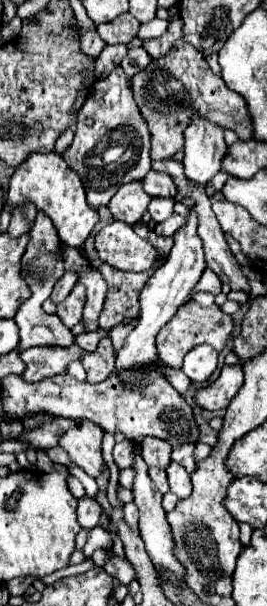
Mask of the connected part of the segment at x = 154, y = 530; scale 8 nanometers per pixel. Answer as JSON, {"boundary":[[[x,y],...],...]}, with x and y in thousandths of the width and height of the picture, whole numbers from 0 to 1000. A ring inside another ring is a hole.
{"boundary":[[[502,728],[502,738],[509,738],[509,751],[502,751],[502,777],[509,777],[509,787],[502,787],[502,800],[494,800],[494,814],[502,814],[502,830],[517,833],[524,840],[524,863],[517,863],[517,873],[524,873],[524,886],[539,889],[547,896],[547,909],[569,922],[577,932],[592,932],[599,939],[629,939],[637,946],[652,946],[659,952],[689,952],[689,936],[674,932],[674,926],[652,919],[644,906],[652,906],[652,893],[637,886],[637,866],[622,860],[622,843],[607,840],[607,817],[599,810],[577,804],[562,784],[554,784],[554,767],[539,764],[539,757],[524,754],[524,731]]]}

